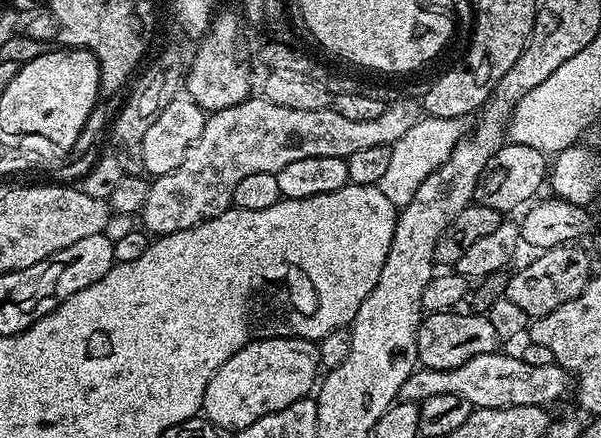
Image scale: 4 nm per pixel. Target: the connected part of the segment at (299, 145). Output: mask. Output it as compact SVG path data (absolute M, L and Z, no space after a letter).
M251 95L232 107L210 113L200 139L188 147L180 167L150 181L148 199L140 214L141 228L150 235L175 233L211 221L231 208L232 191L244 175L256 171L278 173L296 159L347 157L368 147L394 145L423 116L417 100L390 101L380 119L344 119L333 107L320 111L295 111L279 107L261 95Z

